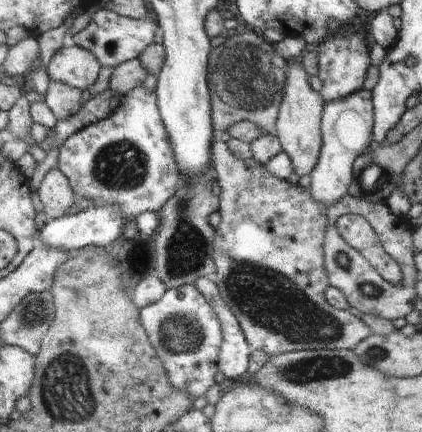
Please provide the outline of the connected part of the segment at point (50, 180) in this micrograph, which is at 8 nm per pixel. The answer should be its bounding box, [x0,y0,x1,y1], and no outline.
[37,167,76,220]

